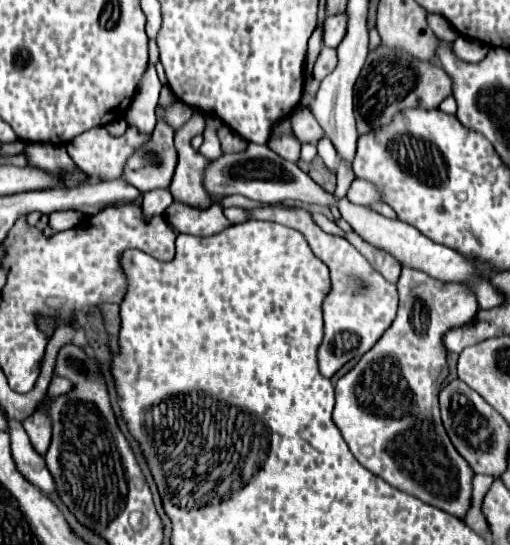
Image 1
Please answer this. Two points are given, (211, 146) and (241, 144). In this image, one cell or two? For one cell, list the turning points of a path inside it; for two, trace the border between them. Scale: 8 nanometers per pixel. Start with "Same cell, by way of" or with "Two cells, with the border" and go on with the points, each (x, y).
Two cells, with the border (221, 124), (221, 126), (217, 128), (217, 136), (219, 137), (223, 154)

